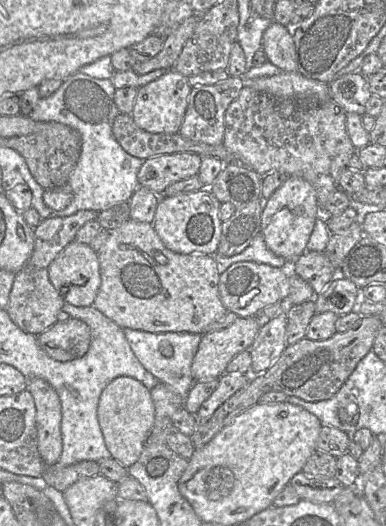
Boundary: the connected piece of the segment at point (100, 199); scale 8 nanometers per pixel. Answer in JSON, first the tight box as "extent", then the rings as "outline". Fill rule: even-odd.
{"extent":[29,71,145,217],"outline":[[[78,71],[52,95],[40,98],[29,115],[34,121],[67,125],[79,133],[82,141],[80,158],[67,183],[73,200],[66,208],[52,212],[52,217],[67,217],[80,210],[107,210],[128,202],[139,187],[137,174],[145,160],[128,154],[112,133],[113,121],[120,113],[114,102],[115,90],[110,79],[97,79]]]}

